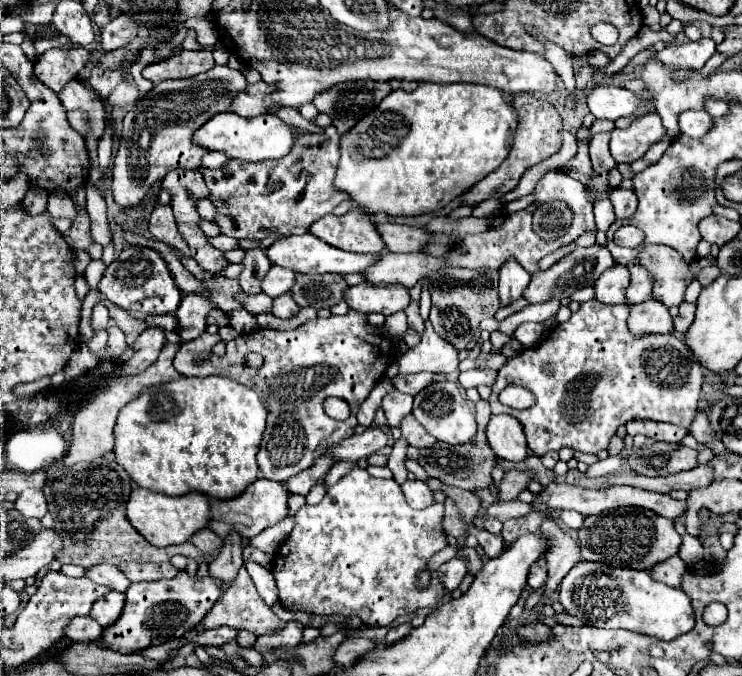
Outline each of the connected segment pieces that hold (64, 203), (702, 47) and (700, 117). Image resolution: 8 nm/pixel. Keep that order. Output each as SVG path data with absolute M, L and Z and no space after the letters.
M52 190L48 196L46 212L54 218L68 218L68 220L76 218L76 208L74 208L72 198L62 194L62 192L56 192L56 190Z
M700 38L696 42L684 42L676 46L666 46L658 52L658 58L668 70L700 70L716 52L716 44L712 38Z
M686 110L684 114L680 114L678 124L680 124L680 132L692 138L700 138L712 128L712 116L706 114L704 110Z

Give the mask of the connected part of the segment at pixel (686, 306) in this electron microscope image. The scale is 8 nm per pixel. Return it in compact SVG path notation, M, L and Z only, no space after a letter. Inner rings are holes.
M682 302L682 304L680 304L680 312L678 312L678 316L674 318L674 328L676 328L676 332L684 334L684 332L688 330L688 326L690 326L692 320L694 320L694 310L696 310L696 304L690 304L690 302Z

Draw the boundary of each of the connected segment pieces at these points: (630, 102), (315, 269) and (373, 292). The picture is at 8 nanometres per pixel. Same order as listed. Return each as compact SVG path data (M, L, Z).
M602 82L590 88L586 96L588 108L596 118L606 118L606 120L616 120L622 116L630 116L638 106L648 106L650 102L644 102L636 98L630 90L618 88L614 84Z
M306 232L304 236L286 236L286 238L276 240L272 246L268 246L266 258L274 266L282 266L282 268L288 268L288 270L300 272L300 274L326 274L326 272L352 274L352 272L366 270L368 264L372 264L372 260L376 260L374 254L352 254L352 252L328 246L326 242L322 242L320 238L316 238L310 232Z
M362 282L358 286L346 288L344 300L350 310L362 312L362 314L380 312L384 316L390 316L394 312L404 310L410 304L410 294L408 294L408 288L400 284L374 286L374 284Z

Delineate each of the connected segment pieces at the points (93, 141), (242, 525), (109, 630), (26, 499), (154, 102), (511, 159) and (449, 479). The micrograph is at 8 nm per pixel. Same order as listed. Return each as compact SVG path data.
M78 80L68 82L58 96L60 96L66 111L70 111L72 108L82 108L82 110L88 112L94 132L86 138L86 148L88 148L88 154L90 154L90 162L96 168L98 166L96 146L98 146L98 140L100 140L100 136L104 132L104 118L106 118L106 108L104 108L102 98L90 86L82 84Z
M260 478L252 486L248 486L248 490L244 494L240 494L238 498L232 498L228 502L212 500L210 502L212 504L212 516L210 516L208 528L222 538L232 534L232 532L238 532L244 538L252 538L252 536L260 534L262 530L266 530L268 526L278 524L284 516L288 516L286 500L288 500L288 490L282 482L268 482L266 478Z
M182 570L172 580L134 582L126 590L126 604L120 618L116 620L116 624L106 626L100 638L108 648L120 654L134 654L148 646L172 642L176 638L182 638L188 630L194 630L196 624L222 596L222 592L224 588L210 576L204 580L190 578L186 570Z
M32 488L24 490L18 496L18 500L14 502L14 506L26 518L38 518L40 520L48 512L46 510L46 498L44 498L42 490L32 490Z
M214 66L212 70L198 74L198 76L192 76L192 78L186 78L186 80L164 80L164 82L156 84L142 100L138 100L132 106L134 110L126 112L126 126L122 130L120 148L114 158L112 196L114 196L116 204L120 204L122 208L134 208L144 200L150 186L154 182L162 180L170 170L176 170L176 168L196 170L196 168L200 168L200 158L206 154L206 150L200 146L194 146L194 142L192 142L194 132L212 116L220 114L222 110L228 110L228 106L232 104L232 96L238 90L244 90L246 84L248 82L240 70L232 70L228 66Z
M516 94L508 102L516 110L516 114L518 114L518 128L514 132L512 150L510 150L508 158L504 160L504 164L498 170L494 170L492 174L488 174L484 180L480 180L476 186L472 186L464 194L464 198L462 198L462 204L464 206L472 206L474 208L474 206L478 206L480 202L484 202L488 198L500 198L506 192L514 190L516 184L518 184L518 180L522 178L522 174L530 166L538 164L540 160L550 158L562 146L562 134L560 132L562 132L564 126L562 126L562 118L560 118L558 110L552 104L548 104L544 100L538 100L538 98L530 96L530 94Z
M480 400L476 404L476 422L478 422L478 432L472 438L472 442L462 444L462 446L448 446L446 442L436 442L432 448L424 448L418 454L418 464L426 470L428 476L438 478L442 484L450 484L450 486L458 486L464 490L474 490L474 488L486 488L492 486L492 468L496 464L496 454L492 452L492 448L488 446L486 440L486 418L482 416L490 416L490 406L486 400Z

